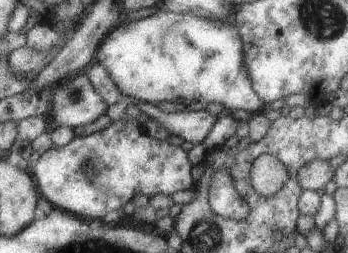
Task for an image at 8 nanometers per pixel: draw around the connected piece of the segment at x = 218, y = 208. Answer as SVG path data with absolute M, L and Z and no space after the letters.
M223 169L215 171L213 175L208 190L208 203L215 214L226 219L240 221L248 216L247 203L235 190L230 174Z

